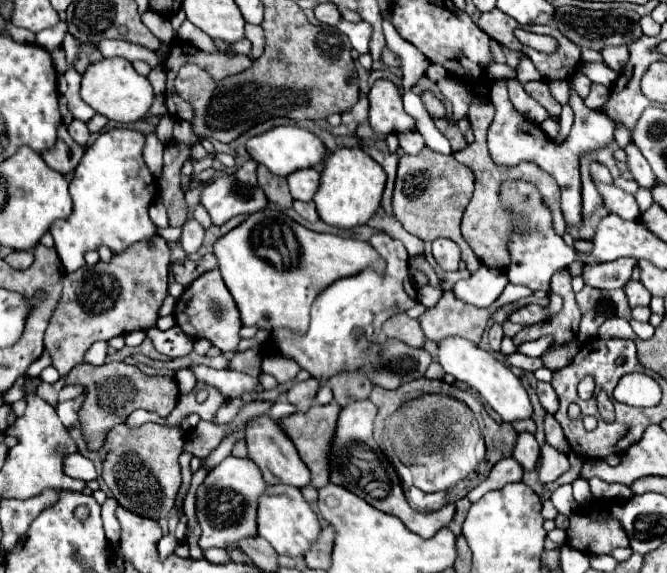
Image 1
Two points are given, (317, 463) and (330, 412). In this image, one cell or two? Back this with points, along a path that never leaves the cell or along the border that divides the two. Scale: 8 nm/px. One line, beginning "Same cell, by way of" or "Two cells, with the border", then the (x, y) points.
Same cell, by way of (322, 438)

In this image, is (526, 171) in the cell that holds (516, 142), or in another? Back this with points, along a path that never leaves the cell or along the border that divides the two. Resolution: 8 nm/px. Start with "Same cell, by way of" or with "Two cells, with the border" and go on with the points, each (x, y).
Two cells, with the border (494, 162), (497, 166), (502, 167), (517, 167), (521, 162), (532, 162), (541, 170), (548, 172), (553, 178)

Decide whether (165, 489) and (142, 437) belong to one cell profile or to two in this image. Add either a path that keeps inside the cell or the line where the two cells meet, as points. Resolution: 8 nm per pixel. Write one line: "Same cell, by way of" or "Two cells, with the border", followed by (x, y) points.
Same cell, by way of (165, 488)

